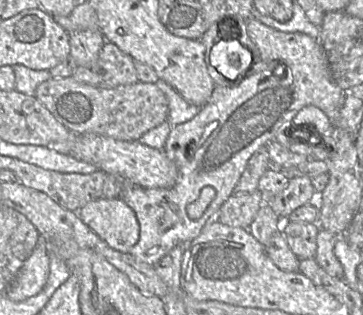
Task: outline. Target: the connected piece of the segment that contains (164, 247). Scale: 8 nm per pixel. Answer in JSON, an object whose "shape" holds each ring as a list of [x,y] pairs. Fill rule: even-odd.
{"shape":[[[255,16],[248,19],[247,29],[255,46],[254,63],[249,71],[232,85],[215,86],[211,97],[198,114],[187,122],[174,125],[166,139],[163,150],[178,169],[174,186],[143,188],[127,184],[119,195],[119,199],[134,211],[139,223],[139,240],[129,254],[140,262],[154,266],[178,244],[191,242],[197,238],[205,224],[216,217],[221,206],[234,194],[234,188],[254,152],[274,140],[282,127],[296,128],[304,124],[290,123],[303,107],[313,105],[320,108],[330,118],[332,125],[338,119],[347,91],[333,81],[326,53],[318,39],[300,32],[278,31],[261,23]],[[277,62],[285,66],[285,75],[279,75],[279,70],[274,67]],[[207,186],[215,190],[215,197],[199,218],[191,219],[187,213],[187,206],[199,199],[201,190]]]}

